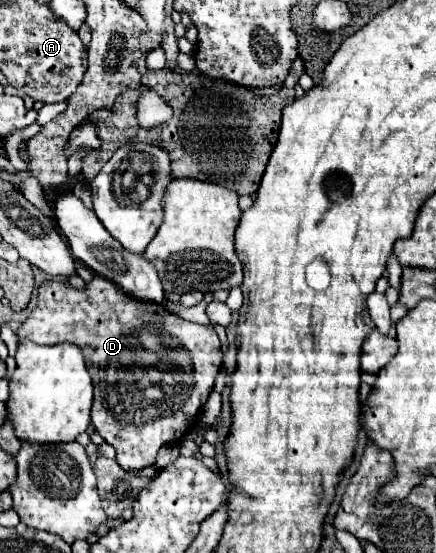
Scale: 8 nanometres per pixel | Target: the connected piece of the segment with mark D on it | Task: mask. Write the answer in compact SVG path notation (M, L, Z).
M98 274L86 286L86 290L76 290L56 280L44 282L38 288L38 306L20 326L18 334L20 338L28 338L36 344L52 346L64 340L82 348L94 382L92 424L96 426L96 432L116 448L116 460L124 470L142 470L154 466L156 454L162 446L182 440L194 428L198 410L208 400L214 378L222 366L220 340L214 330L186 322L180 316L168 312L162 304L140 302L132 296L126 296L116 284Z

